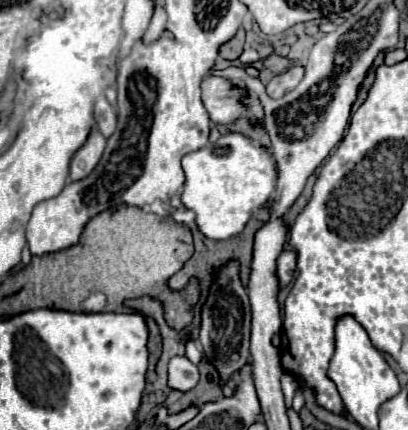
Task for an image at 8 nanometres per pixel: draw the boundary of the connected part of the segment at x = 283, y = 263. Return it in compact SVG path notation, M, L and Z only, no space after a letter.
M286 250L280 254L278 258L278 280L280 286L286 286L296 272L296 264L298 264L298 254L294 254L294 250Z

